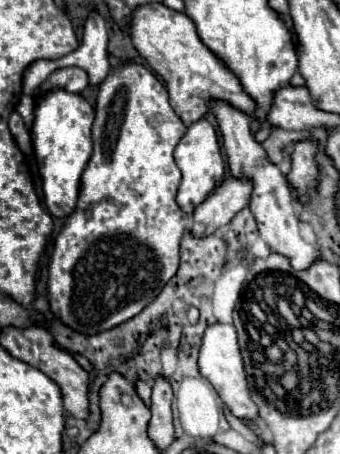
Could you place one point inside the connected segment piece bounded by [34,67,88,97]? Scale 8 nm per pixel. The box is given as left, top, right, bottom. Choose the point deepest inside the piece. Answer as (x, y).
(74, 79)

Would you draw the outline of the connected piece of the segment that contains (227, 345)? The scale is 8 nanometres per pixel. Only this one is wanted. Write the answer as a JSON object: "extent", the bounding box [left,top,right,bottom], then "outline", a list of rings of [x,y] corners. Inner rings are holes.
{"extent":[198,323,258,421],"outline":[[[214,323],[214,325],[206,327],[204,337],[202,337],[198,367],[200,367],[202,377],[206,377],[212,383],[212,387],[216,389],[220,399],[228,405],[228,409],[238,419],[256,419],[258,421],[258,409],[256,409],[254,401],[248,395],[246,373],[244,373],[244,365],[242,365],[242,357],[240,357],[236,331],[234,331],[232,325],[228,325],[228,323]]]}

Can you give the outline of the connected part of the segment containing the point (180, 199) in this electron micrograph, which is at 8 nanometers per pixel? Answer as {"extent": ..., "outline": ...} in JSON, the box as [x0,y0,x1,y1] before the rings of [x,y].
{"extent":[174,119,224,213],"outline":[[[200,119],[194,125],[190,125],[186,135],[176,145],[174,159],[182,171],[182,181],[178,187],[176,203],[180,205],[182,211],[192,213],[194,207],[200,205],[222,183],[222,177],[224,177],[224,159],[222,159],[215,128],[206,119]]]}

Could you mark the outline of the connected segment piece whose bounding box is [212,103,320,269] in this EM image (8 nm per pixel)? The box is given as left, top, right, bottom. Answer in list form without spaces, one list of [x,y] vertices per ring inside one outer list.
[[[214,103],[212,111],[218,117],[218,125],[220,125],[220,131],[222,131],[224,149],[226,149],[228,167],[230,167],[232,177],[252,183],[252,195],[250,195],[248,207],[250,207],[250,211],[252,211],[252,215],[258,223],[260,237],[268,243],[268,247],[272,251],[286,255],[294,269],[306,269],[316,257],[320,257],[320,251],[318,251],[318,247],[306,243],[300,237],[298,213],[296,213],[296,205],[292,203],[290,187],[286,183],[287,174],[282,173],[278,169],[278,165],[274,165],[270,161],[264,147],[254,139],[254,133],[250,131],[250,117],[248,115],[230,107],[228,103]]]

